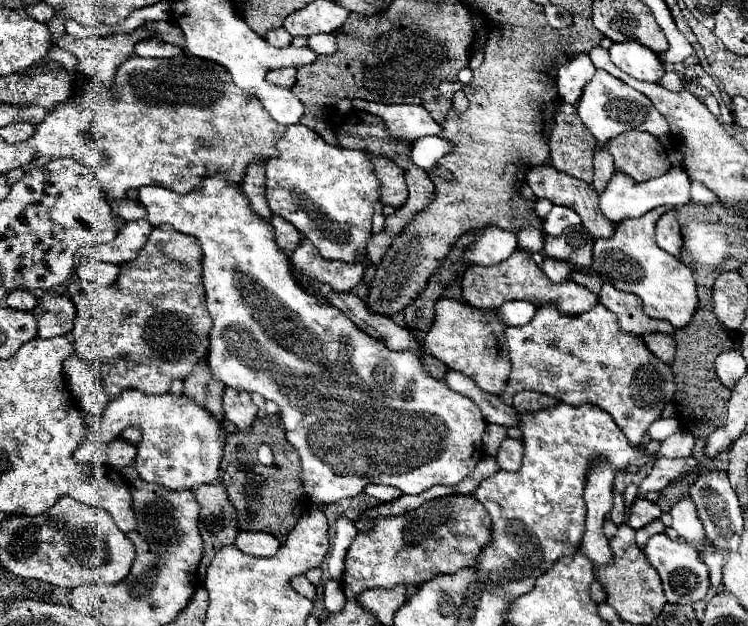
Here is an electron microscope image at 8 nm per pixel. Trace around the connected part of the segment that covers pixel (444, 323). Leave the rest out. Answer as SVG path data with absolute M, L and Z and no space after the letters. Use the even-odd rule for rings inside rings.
M439 299L435 309L437 317L433 327L423 335L425 351L443 361L449 369L457 369L471 377L483 391L499 395L511 371L503 337L507 327L497 319L495 311L475 309L467 303L461 305L455 299Z

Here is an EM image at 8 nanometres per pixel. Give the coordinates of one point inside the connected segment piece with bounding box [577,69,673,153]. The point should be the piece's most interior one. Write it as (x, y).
(608, 107)

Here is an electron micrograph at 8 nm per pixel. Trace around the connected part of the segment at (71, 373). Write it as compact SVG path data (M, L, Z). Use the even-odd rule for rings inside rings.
M71 355L63 365L63 373L77 405L93 413L95 417L101 417L101 413L109 403L109 397L101 387L95 369L89 363L81 361L77 355Z

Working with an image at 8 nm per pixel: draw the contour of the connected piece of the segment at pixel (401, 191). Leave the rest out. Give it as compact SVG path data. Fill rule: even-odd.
M367 153L369 161L373 161L373 171L381 179L381 203L389 207L401 207L407 201L407 185L401 169L389 161L389 157L377 157Z

